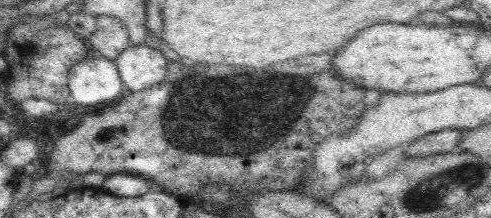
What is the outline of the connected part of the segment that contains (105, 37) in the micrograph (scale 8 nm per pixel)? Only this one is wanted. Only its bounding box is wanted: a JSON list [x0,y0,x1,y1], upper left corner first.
[87,16,131,61]

